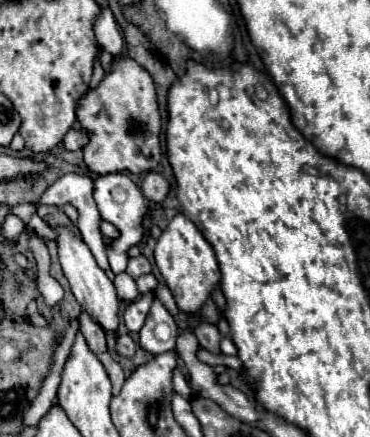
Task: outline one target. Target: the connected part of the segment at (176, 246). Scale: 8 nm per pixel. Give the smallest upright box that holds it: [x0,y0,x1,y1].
[155,213,221,313]

